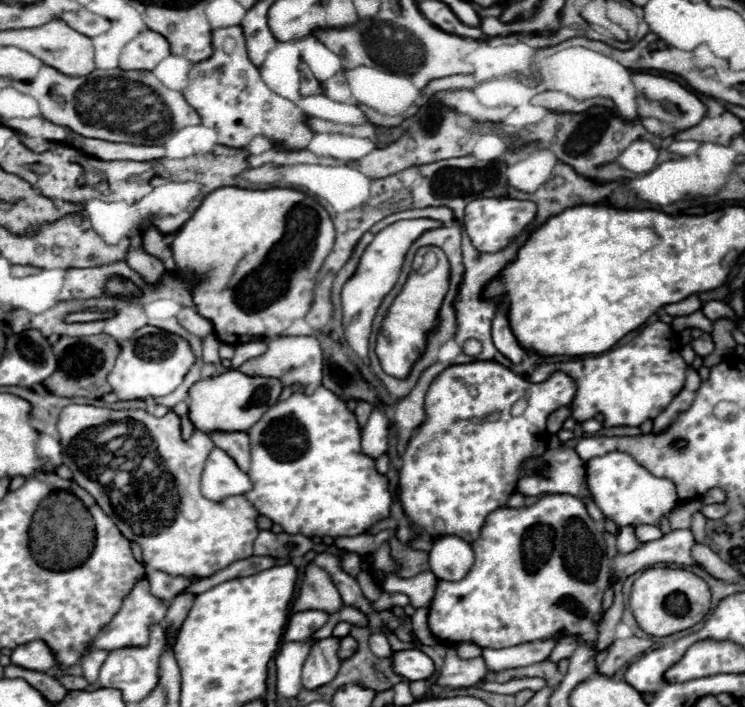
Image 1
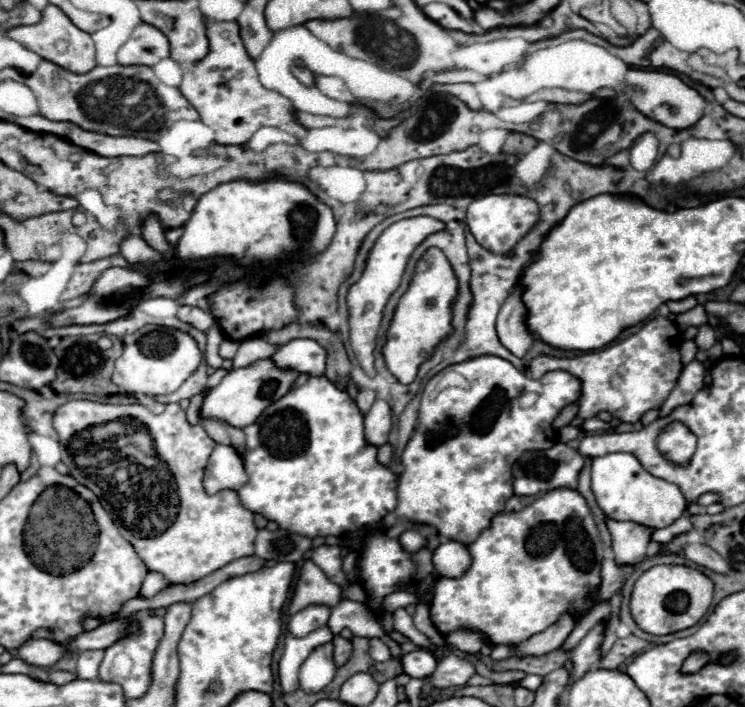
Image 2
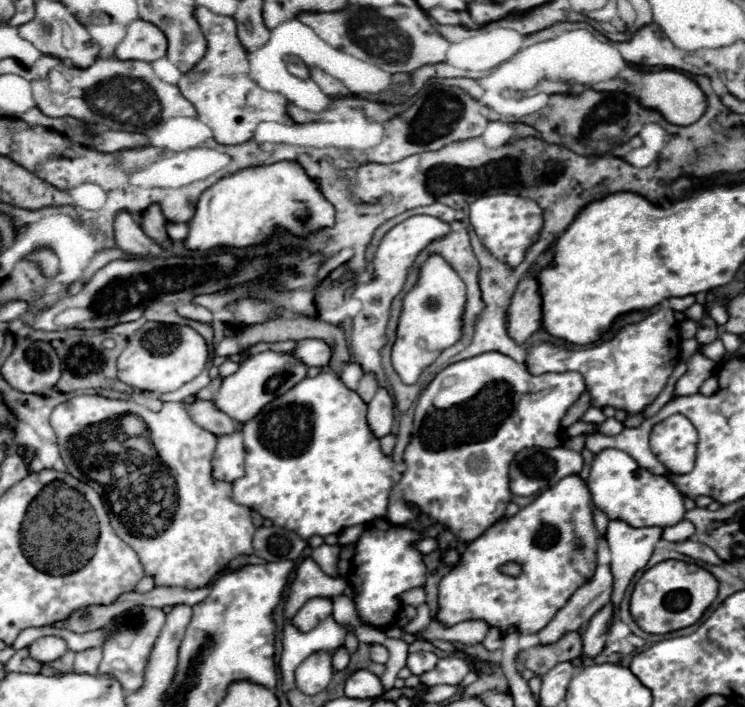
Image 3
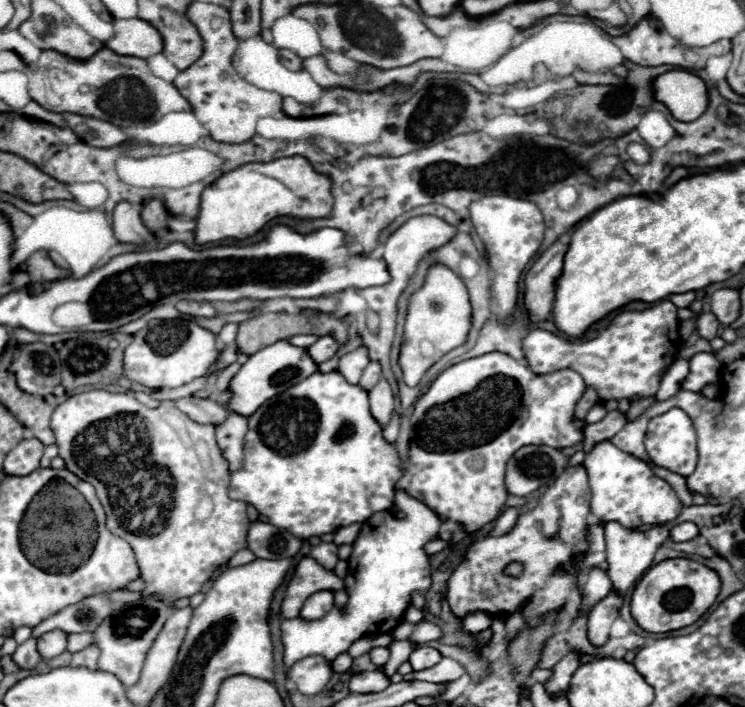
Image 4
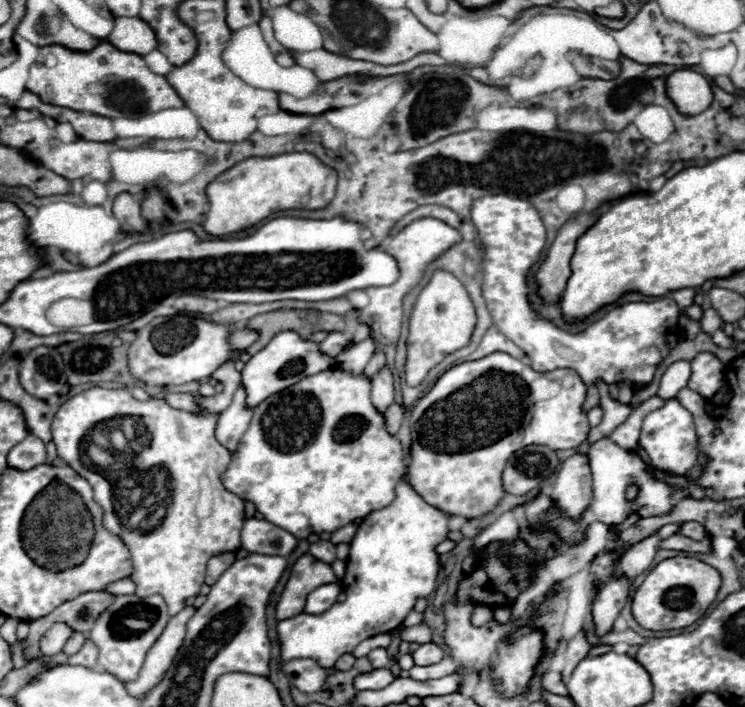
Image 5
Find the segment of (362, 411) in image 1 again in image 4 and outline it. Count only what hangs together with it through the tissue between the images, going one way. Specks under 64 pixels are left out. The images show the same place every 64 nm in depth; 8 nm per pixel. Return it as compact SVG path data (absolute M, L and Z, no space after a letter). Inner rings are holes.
M370 362L366 366L362 378L360 378L360 388L366 390L366 392L370 392L378 384L378 380L380 380L380 366L376 362Z

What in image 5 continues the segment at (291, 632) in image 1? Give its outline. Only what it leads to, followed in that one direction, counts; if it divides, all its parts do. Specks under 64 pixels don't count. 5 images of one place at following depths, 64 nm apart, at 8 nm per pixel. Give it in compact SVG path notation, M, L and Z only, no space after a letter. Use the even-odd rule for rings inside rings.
M324 584L324 586L316 588L308 596L304 612L306 614L322 614L322 612L326 612L336 602L336 596L338 596L340 590L342 590L340 584Z

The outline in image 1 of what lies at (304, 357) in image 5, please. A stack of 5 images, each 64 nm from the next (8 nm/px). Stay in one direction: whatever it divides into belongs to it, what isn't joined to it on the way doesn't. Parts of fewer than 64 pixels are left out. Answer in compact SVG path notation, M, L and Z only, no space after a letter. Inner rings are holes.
M226 370L210 378L198 380L188 390L188 416L196 430L212 432L248 432L260 416L272 408L282 392L280 380L264 380L244 376L238 370Z

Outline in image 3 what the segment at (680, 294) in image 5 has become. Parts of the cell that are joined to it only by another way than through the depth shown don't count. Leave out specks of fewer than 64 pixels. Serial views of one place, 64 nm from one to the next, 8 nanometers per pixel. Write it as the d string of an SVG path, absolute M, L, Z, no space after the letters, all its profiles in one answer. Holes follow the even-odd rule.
M684 296L684 298L670 298L668 300L668 306L674 310L674 312L684 312L688 310L692 304L696 302L694 296Z

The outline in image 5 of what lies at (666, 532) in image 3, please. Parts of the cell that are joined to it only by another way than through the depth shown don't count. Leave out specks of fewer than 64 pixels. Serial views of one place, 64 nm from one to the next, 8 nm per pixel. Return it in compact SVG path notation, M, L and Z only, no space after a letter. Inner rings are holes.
M684 522L682 526L680 526L680 530L678 530L682 536L688 536L688 538L692 538L692 540L702 540L704 536L706 536L706 532L704 532L704 528L698 524L698 522Z

